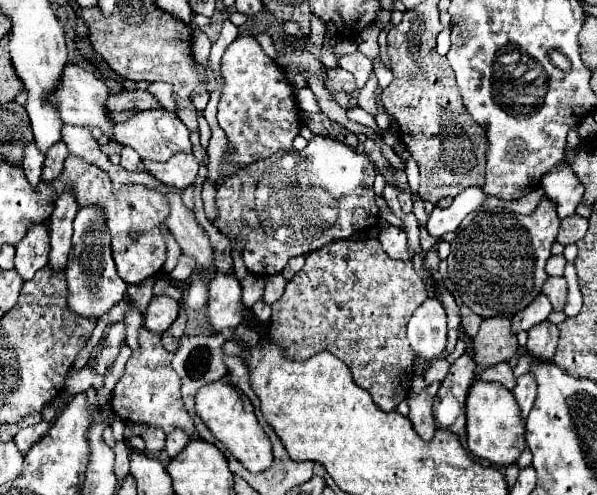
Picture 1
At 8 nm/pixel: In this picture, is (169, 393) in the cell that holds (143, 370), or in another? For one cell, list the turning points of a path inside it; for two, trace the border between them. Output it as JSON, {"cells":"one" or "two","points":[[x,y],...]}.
{"cells":"one","points":[[160,379]]}

